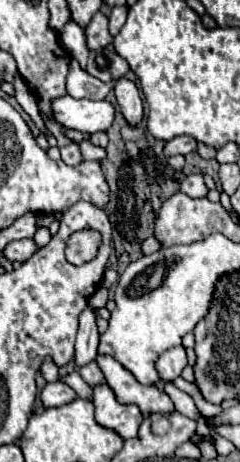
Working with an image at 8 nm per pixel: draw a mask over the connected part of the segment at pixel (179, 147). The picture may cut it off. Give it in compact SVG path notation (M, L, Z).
M177 136L177 138L173 138L173 140L169 140L169 142L165 142L165 148L163 148L163 154L165 154L165 158L169 158L169 156L175 156L175 154L189 154L189 152L193 152L197 148L197 142L195 142L195 138L187 138L187 136Z

